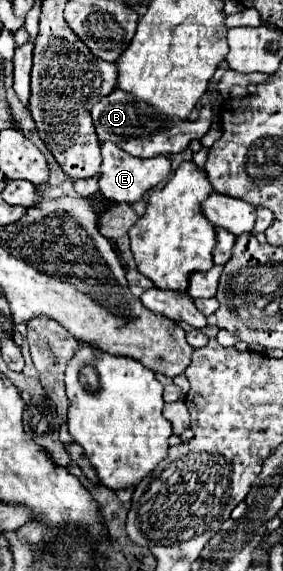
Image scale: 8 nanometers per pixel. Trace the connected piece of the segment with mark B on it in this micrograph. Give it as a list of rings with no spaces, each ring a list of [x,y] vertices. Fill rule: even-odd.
[[[114,89],[108,97],[104,97],[92,107],[92,119],[98,139],[102,143],[112,141],[134,157],[156,157],[184,151],[192,139],[202,139],[208,133],[210,117],[212,107],[210,101],[204,99],[200,107],[200,117],[196,121],[178,121],[176,117],[162,117],[162,113],[154,113],[154,109],[146,105],[146,101],[138,101],[138,97],[122,89]]]

